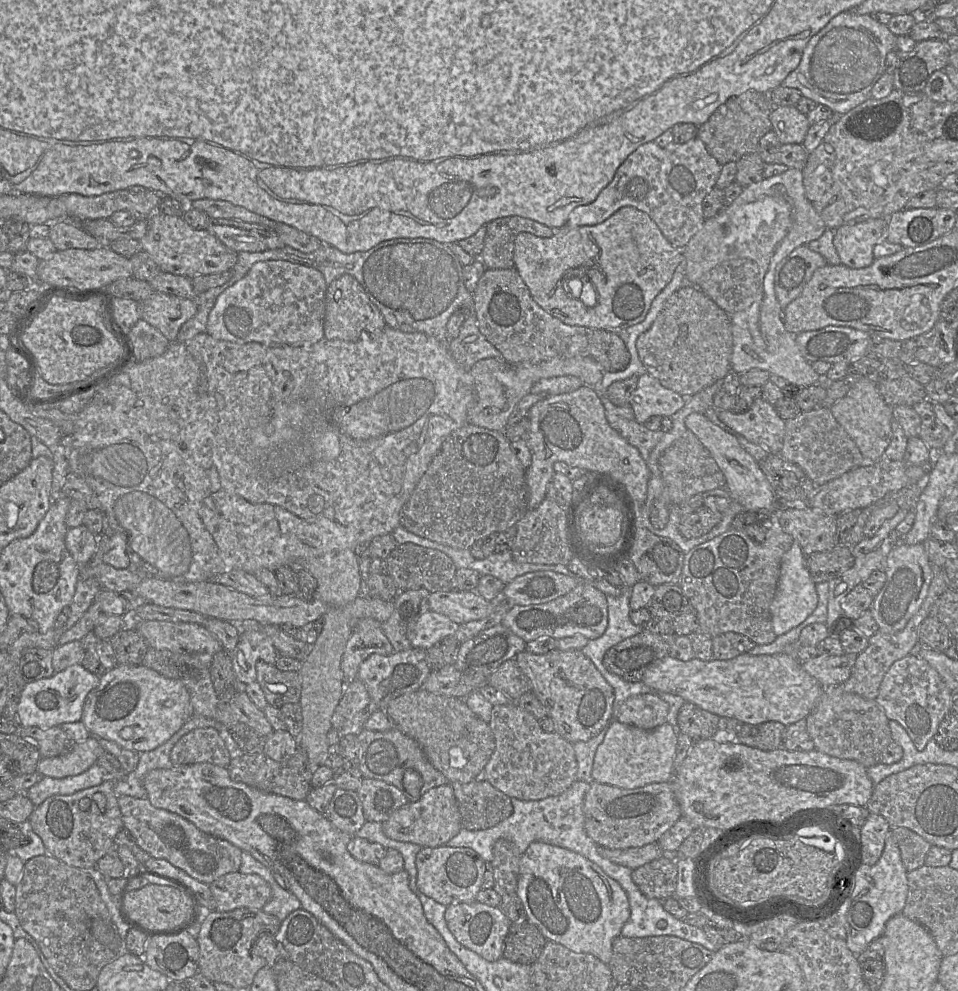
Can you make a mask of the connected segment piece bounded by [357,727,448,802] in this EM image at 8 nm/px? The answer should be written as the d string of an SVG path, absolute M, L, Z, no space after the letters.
M396 727L389 731L364 728L357 738L361 745L358 769L362 776L382 780L397 787L410 802L420 799L429 789L448 783L445 776L429 762L419 744Z

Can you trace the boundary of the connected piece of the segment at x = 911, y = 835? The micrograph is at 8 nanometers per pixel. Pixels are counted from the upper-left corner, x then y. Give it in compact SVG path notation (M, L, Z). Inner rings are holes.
M892 828L892 833L897 841L901 860L907 872L924 866L926 855L932 845L908 828Z

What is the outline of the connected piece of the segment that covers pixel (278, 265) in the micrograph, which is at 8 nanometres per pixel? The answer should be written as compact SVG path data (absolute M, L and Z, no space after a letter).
M272 260L255 263L248 273L231 287L227 288L219 295L216 303L208 316L206 332L211 337L217 340L223 340L233 343L245 344L250 342L257 342L265 346L309 346L317 343L324 338L324 319L325 319L325 305L326 305L326 290L327 284L323 274L315 268L295 264L284 260Z

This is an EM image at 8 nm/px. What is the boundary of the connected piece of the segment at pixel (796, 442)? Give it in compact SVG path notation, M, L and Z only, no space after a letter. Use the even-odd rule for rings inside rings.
M820 406L811 411L801 411L796 417L786 420L785 426L783 446L779 455L798 465L816 487L866 463L859 448L835 419L829 407Z

